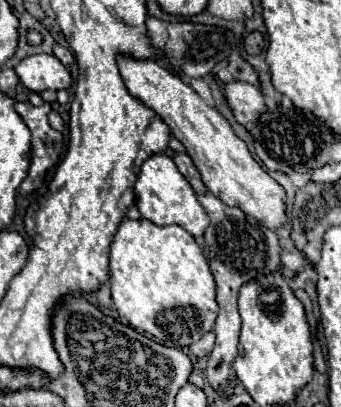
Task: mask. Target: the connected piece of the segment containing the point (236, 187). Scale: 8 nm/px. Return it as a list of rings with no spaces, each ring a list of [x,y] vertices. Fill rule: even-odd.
[[[118,56],[118,66],[128,92],[152,108],[186,146],[188,156],[200,168],[206,188],[228,206],[240,208],[244,214],[260,220],[266,228],[278,230],[286,224],[286,192],[262,166],[252,158],[246,142],[242,142],[228,120],[210,108],[188,84],[172,74],[164,64],[154,60],[128,60]]]

